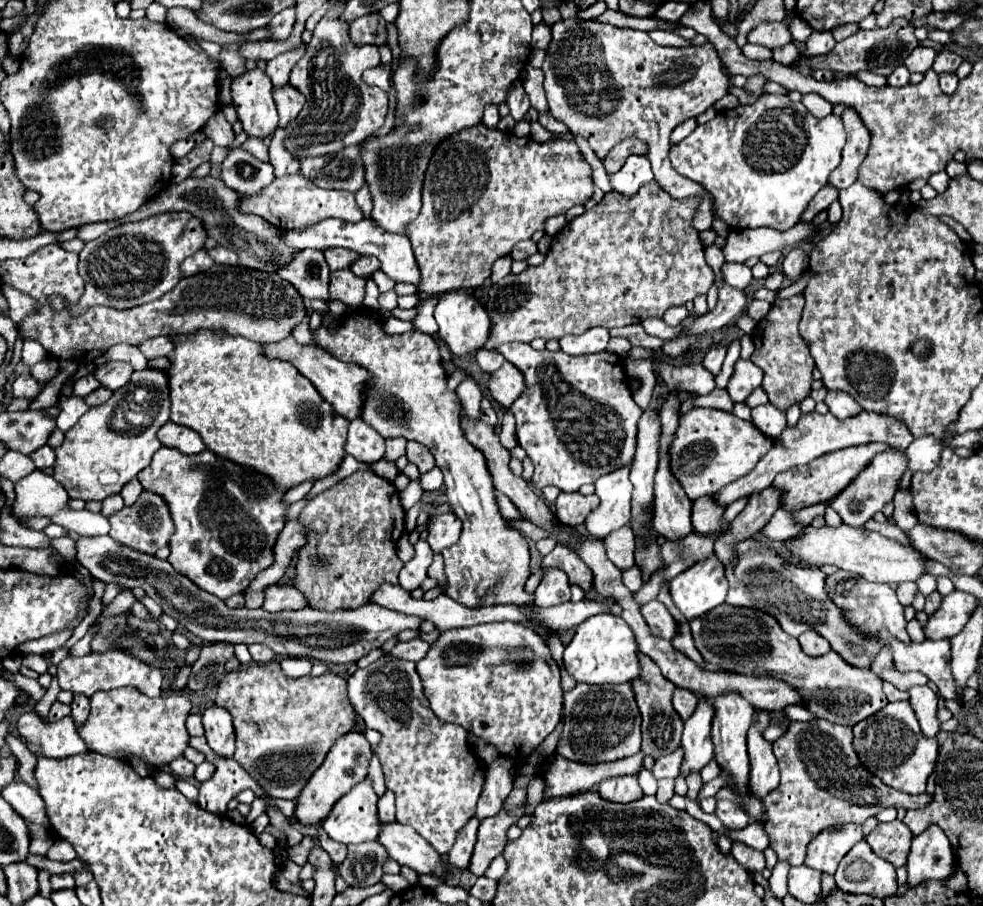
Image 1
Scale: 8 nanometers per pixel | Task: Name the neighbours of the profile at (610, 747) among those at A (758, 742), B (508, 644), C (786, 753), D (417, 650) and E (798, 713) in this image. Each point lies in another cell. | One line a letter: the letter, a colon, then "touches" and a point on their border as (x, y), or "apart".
A: apart
B: touches (562, 702)
C: apart
D: apart
E: apart

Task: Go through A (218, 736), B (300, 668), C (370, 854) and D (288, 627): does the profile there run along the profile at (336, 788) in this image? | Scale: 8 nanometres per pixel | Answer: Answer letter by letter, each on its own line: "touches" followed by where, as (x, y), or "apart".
A: apart
B: apart
C: apart
D: apart

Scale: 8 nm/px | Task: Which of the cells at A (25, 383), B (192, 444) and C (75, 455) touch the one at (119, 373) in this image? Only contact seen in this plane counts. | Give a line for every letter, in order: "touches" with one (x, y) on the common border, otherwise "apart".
A: apart
B: apart
C: touches (126, 384)

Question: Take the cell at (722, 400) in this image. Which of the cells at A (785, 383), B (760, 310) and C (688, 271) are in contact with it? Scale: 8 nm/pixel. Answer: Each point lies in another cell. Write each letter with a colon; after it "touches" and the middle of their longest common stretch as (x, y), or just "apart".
A: apart
B: apart
C: apart

